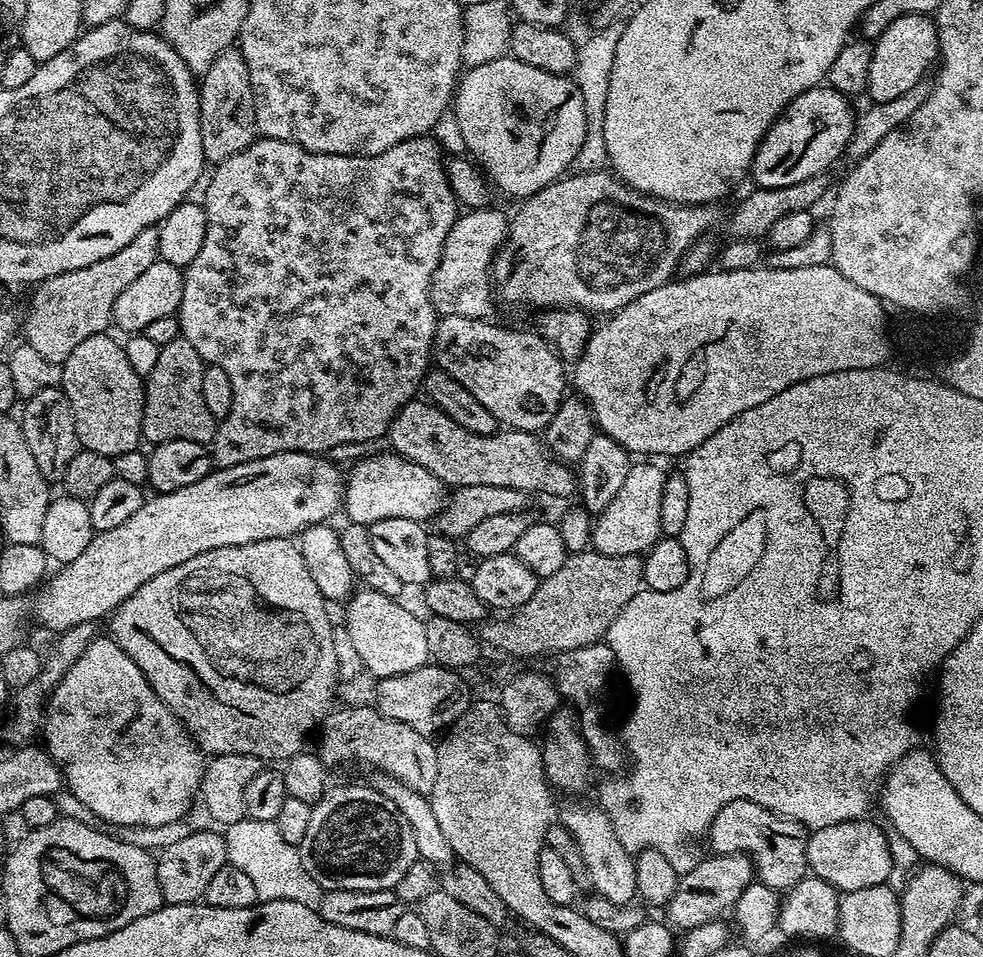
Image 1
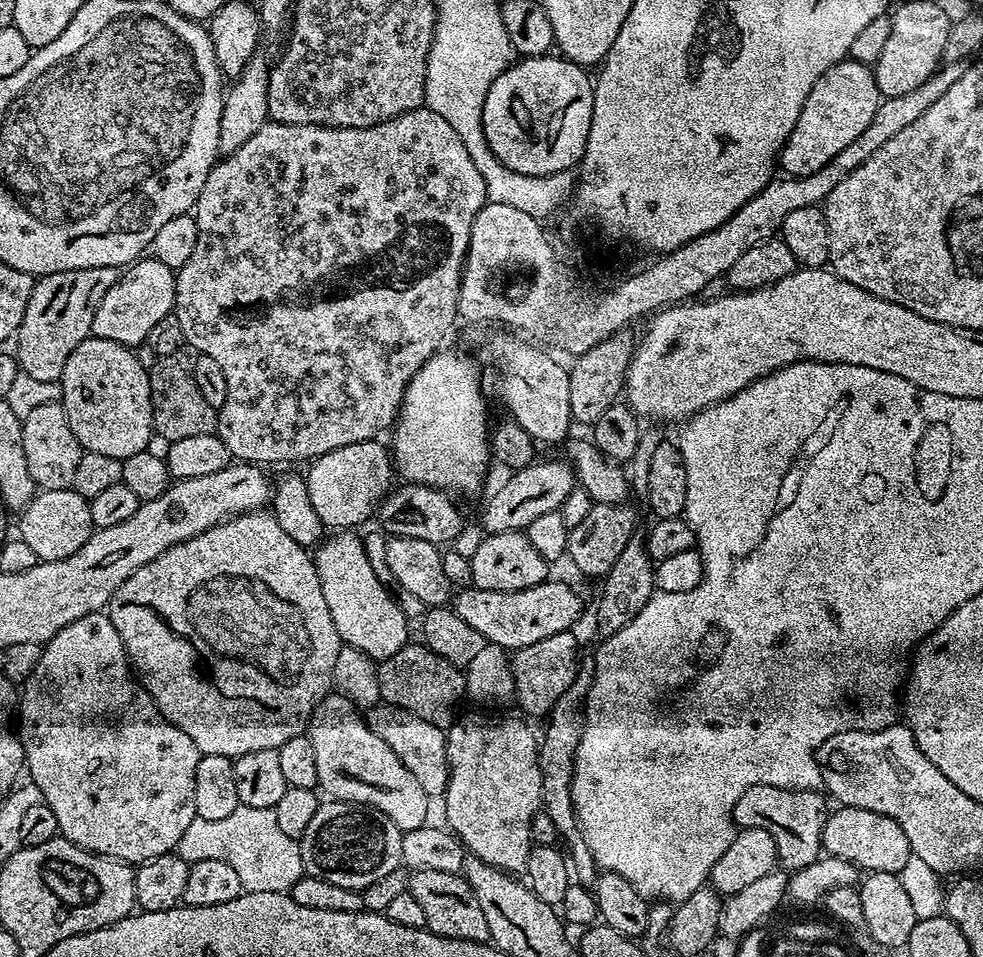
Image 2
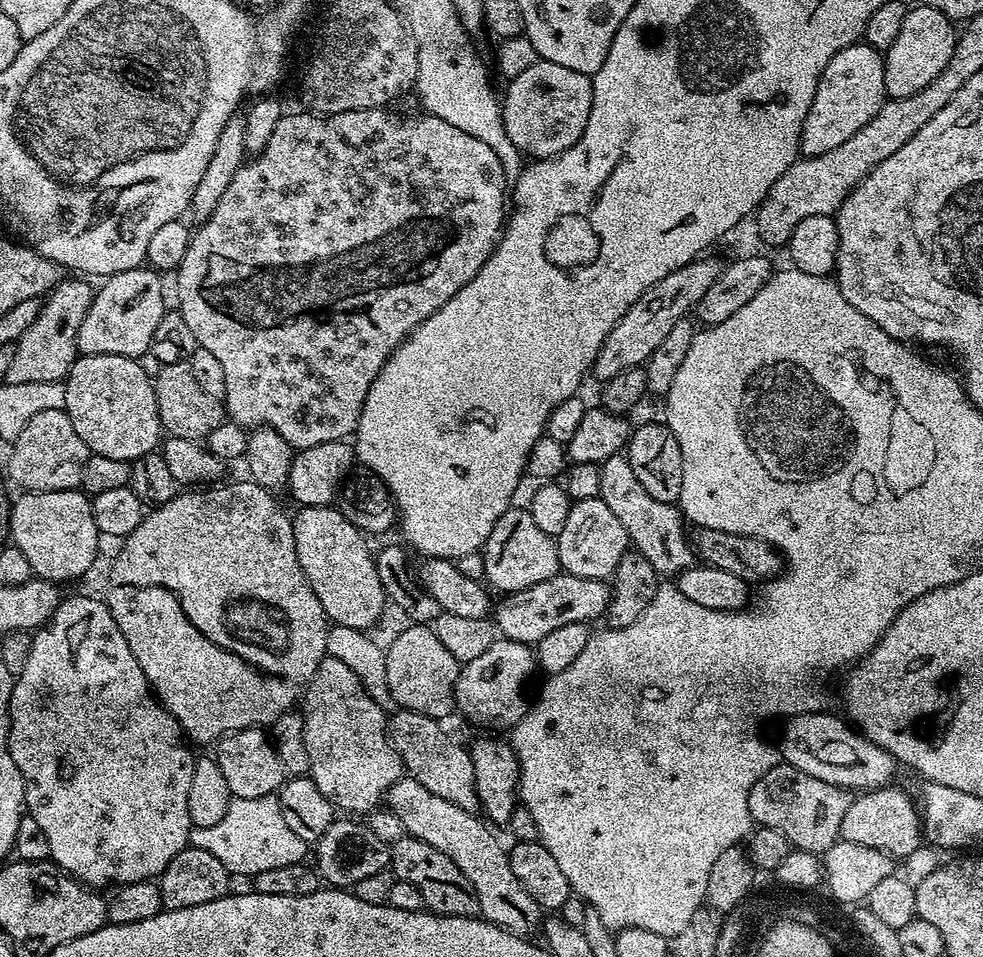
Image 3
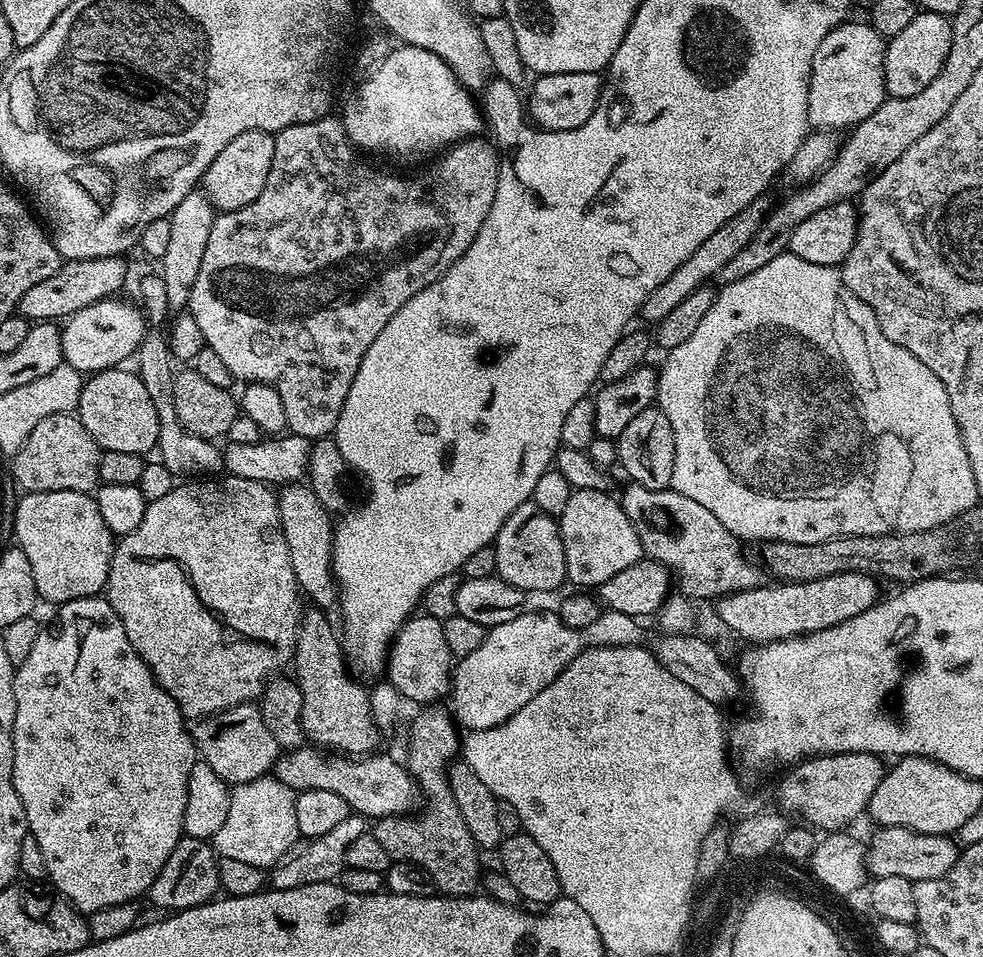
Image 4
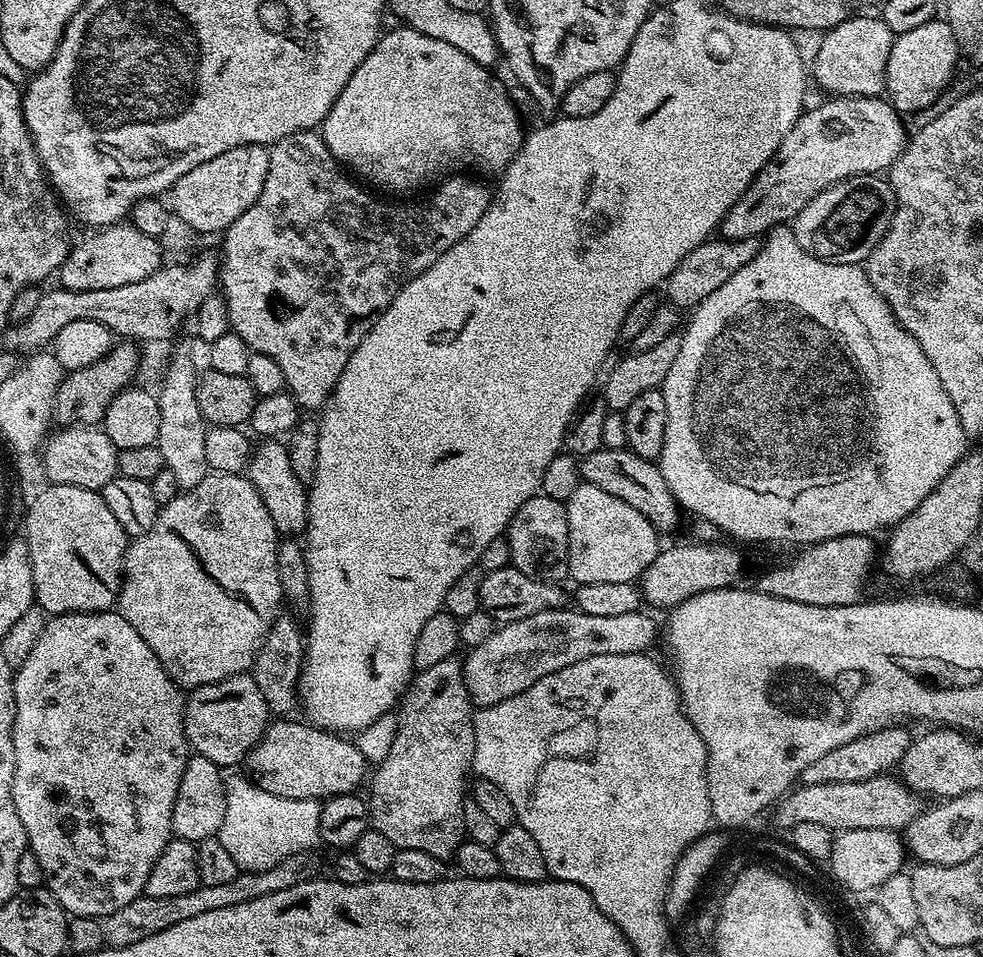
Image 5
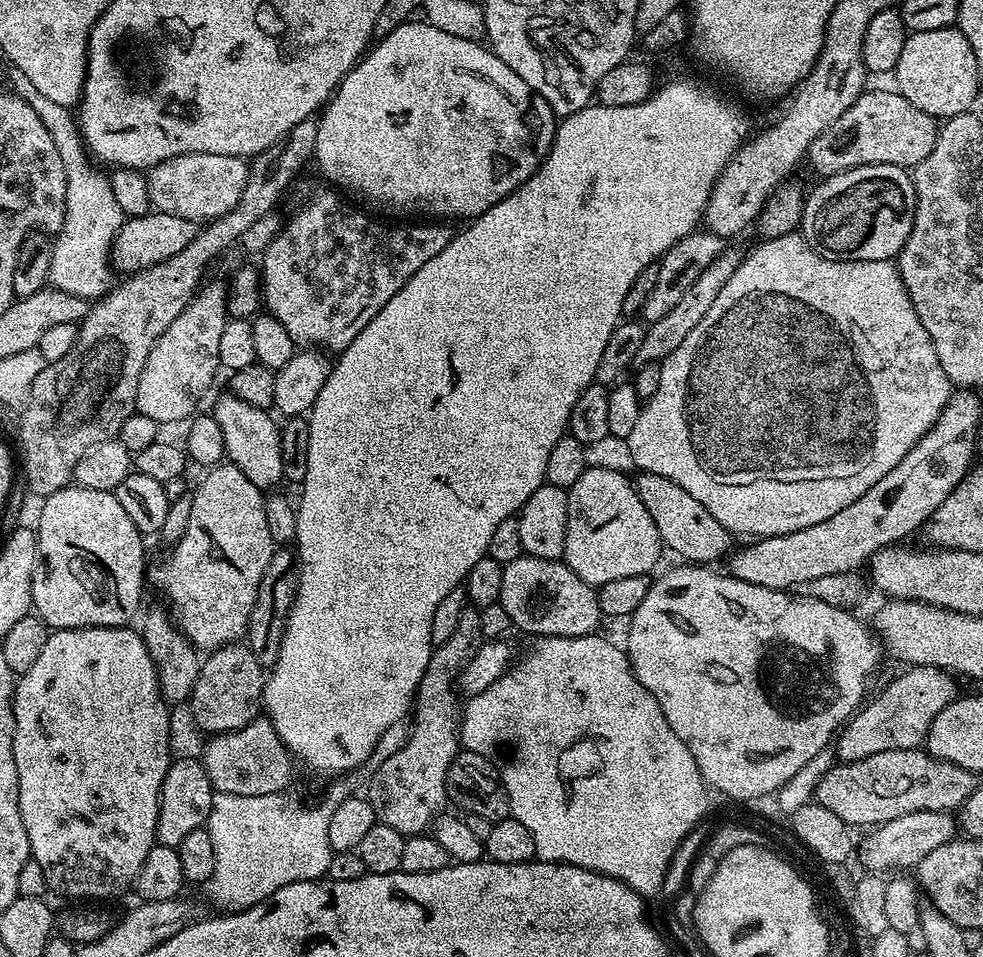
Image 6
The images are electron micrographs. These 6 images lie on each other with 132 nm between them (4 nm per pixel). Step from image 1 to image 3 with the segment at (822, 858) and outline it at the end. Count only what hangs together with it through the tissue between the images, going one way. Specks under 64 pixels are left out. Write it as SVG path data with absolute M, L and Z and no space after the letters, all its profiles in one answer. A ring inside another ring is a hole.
M894 787L861 791L846 810L846 818L842 818L840 834L843 839L858 846L880 849L893 858L912 858L922 844L921 813L902 789Z

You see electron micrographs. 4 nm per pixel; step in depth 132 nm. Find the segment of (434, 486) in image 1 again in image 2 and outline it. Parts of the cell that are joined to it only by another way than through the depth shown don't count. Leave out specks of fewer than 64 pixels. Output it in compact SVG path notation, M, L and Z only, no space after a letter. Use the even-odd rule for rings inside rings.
M379 439L354 442L354 446L342 446L317 456L307 465L310 501L325 529L355 529L355 524L362 523L371 512L373 515L388 495L394 484L394 465L391 451L380 443Z

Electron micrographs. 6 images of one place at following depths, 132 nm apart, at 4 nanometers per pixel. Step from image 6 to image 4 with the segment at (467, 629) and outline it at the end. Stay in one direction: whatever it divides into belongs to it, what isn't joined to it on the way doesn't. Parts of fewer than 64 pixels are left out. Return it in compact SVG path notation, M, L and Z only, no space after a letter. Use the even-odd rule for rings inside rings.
M428 706L417 712L420 713L408 736L406 767L417 789L428 799L424 812L377 819L371 825L370 835L382 842L389 861L405 860L426 870L436 884L437 893L475 896L482 884L482 869L476 857L478 849L470 830L466 830L466 822L448 785L448 770L461 751L462 736L460 732L456 733L457 721L447 711L444 713L440 706Z

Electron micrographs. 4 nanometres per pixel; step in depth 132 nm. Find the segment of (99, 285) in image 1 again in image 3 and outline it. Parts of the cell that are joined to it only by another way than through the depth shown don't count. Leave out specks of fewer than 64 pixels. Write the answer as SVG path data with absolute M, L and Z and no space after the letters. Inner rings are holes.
M65 278L48 293L46 304L50 307L41 307L40 313L30 322L30 330L22 334L15 341L14 359L10 370L6 370L2 377L3 383L14 382L54 382L63 381L68 375L70 366L76 361L76 339L78 338L78 326L82 326L82 318L92 305L94 288L87 279Z

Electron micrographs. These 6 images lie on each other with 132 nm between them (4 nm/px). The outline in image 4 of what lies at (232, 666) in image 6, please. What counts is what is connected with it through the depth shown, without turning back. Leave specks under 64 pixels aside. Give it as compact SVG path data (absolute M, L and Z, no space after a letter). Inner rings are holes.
M252 702L195 721L191 734L196 742L199 759L230 786L254 782L269 775L275 769L282 752L280 744L274 742L270 730L266 730L266 722L262 722L259 707Z

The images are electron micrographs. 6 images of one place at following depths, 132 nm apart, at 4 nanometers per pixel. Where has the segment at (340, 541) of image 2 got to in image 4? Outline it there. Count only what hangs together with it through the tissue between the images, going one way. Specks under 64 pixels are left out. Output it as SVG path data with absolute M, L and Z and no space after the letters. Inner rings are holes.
M307 483L285 484L279 489L276 501L280 511L282 530L286 538L286 550L290 550L290 566L294 566L294 578L300 585L301 593L308 596L313 605L325 610L331 609L338 600L338 585L332 575L332 534L334 520L329 509L318 502Z

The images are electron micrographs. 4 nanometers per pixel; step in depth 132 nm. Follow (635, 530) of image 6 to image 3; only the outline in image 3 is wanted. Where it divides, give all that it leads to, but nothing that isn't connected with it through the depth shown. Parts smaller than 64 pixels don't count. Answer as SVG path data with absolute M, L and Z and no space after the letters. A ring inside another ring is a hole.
M599 498L575 501L570 518L566 518L566 526L562 534L555 537L555 542L561 569L567 575L602 581L607 581L613 575L619 560L630 548L622 522L618 522L610 506L606 506L606 502Z

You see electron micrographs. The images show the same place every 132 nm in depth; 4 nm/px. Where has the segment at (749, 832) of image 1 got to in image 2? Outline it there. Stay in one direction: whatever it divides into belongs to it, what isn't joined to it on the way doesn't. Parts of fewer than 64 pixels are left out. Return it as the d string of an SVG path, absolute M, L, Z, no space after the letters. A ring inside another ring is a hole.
M750 786L732 811L732 823L737 829L761 828L774 838L776 859L781 869L789 873L810 866L822 855L822 830L826 819L824 800L819 791L795 792L792 788Z

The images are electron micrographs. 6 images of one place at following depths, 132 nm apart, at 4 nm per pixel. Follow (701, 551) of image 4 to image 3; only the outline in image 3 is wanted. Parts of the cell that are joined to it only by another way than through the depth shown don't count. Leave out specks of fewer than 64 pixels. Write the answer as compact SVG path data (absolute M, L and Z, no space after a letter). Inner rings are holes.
M627 455L611 456L600 465L599 499L604 500L618 522L622 522L631 547L643 555L657 573L672 578L693 567L694 549L689 529L684 529L685 517L676 504L658 502L646 494L642 482L634 478L634 470L630 470Z

